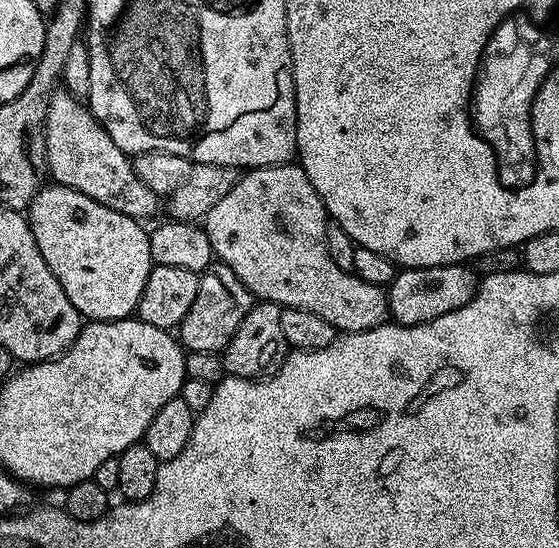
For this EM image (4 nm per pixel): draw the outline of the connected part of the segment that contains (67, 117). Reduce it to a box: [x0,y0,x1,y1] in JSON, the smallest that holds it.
[43,92,159,220]

